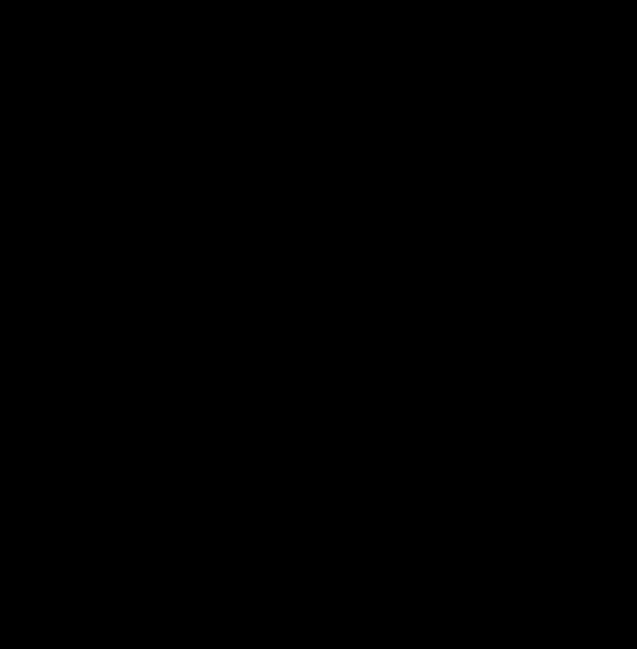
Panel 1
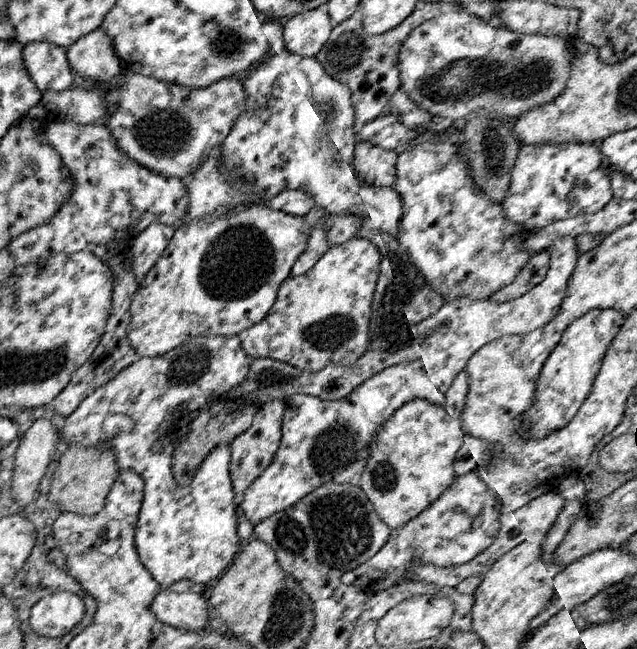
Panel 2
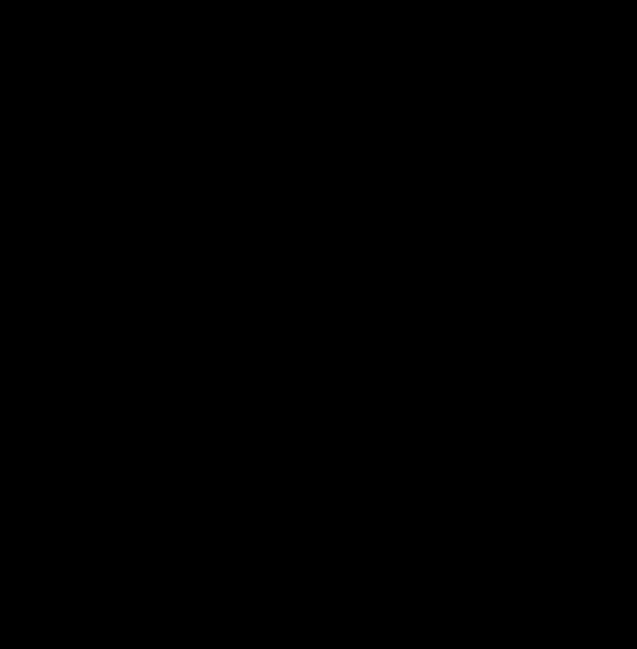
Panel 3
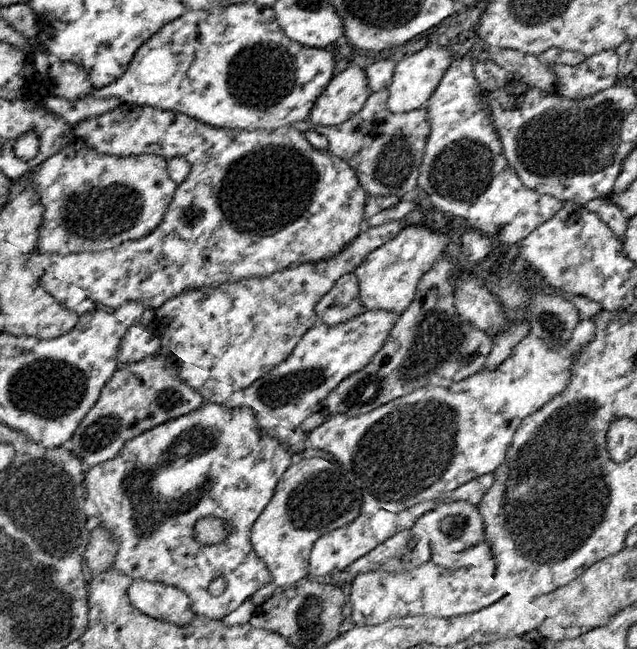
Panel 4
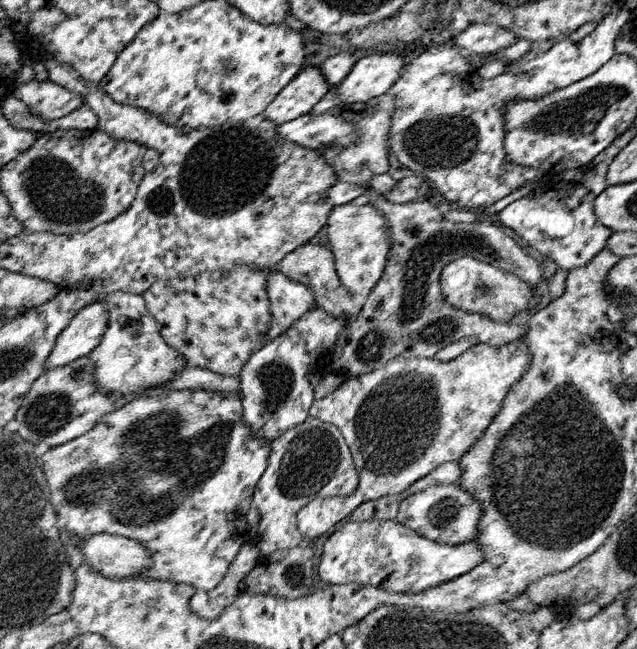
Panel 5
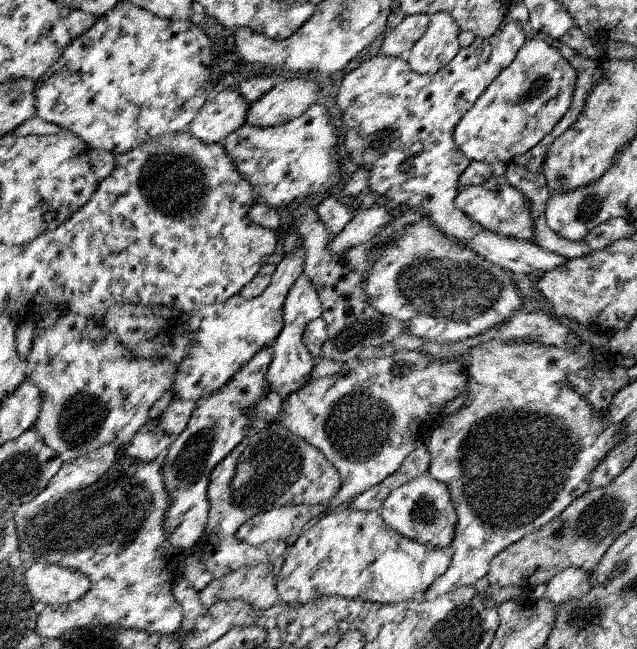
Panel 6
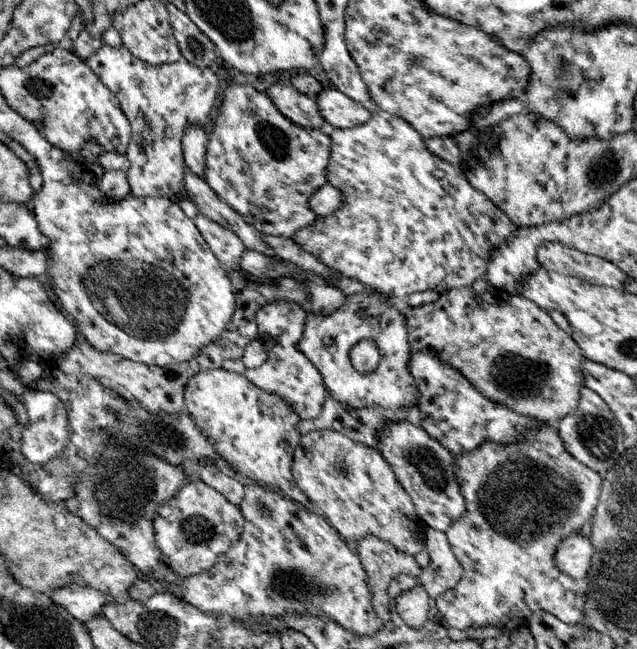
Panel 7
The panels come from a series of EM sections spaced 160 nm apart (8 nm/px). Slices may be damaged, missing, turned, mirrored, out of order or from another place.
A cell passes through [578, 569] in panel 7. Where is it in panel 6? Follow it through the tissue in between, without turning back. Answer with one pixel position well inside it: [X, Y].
[53, 585]

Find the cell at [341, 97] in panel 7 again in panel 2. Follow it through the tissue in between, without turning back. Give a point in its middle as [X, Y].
[305, 35]

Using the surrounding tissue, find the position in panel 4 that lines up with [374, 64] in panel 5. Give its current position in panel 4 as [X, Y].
[397, 79]

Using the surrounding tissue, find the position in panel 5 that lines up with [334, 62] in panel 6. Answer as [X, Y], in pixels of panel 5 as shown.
[391, 59]

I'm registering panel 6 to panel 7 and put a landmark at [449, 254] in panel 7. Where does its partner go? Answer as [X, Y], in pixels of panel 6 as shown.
[131, 274]

